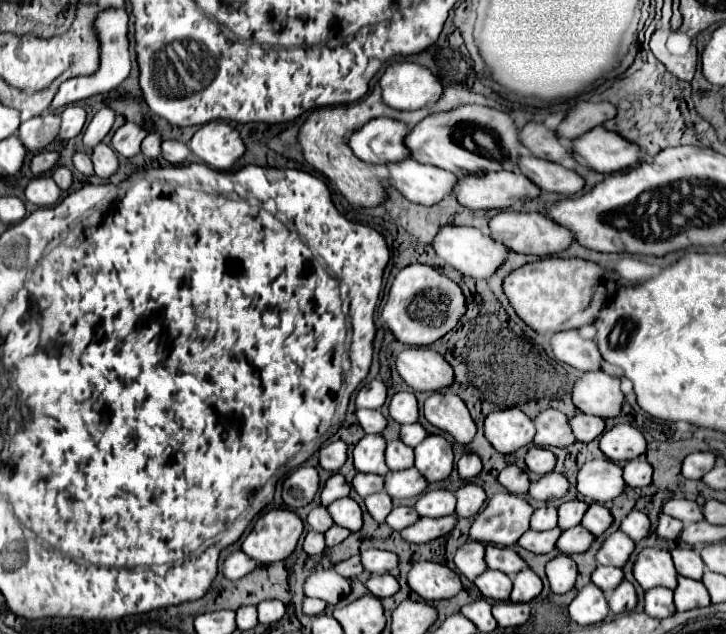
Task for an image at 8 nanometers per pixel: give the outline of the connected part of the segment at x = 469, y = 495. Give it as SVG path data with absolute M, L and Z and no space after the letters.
M465 483L455 491L457 497L457 515L473 517L485 503L485 491L475 483Z

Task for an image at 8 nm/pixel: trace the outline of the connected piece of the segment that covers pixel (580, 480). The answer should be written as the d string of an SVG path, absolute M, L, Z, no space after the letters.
M609 459L585 461L577 473L577 491L597 503L605 503L621 495L625 481L621 467Z

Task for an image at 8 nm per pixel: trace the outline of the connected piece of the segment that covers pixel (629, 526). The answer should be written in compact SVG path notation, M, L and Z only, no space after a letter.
M631 511L629 515L623 517L619 529L621 529L625 535L629 535L633 541L641 541L643 537L647 537L649 525L651 525L651 523L649 523L649 519L647 519L645 513L641 513L641 511Z

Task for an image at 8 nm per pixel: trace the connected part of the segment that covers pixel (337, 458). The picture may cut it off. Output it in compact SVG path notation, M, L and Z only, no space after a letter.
M333 441L319 449L319 465L331 473L339 471L345 459L347 459L347 445L343 441Z

